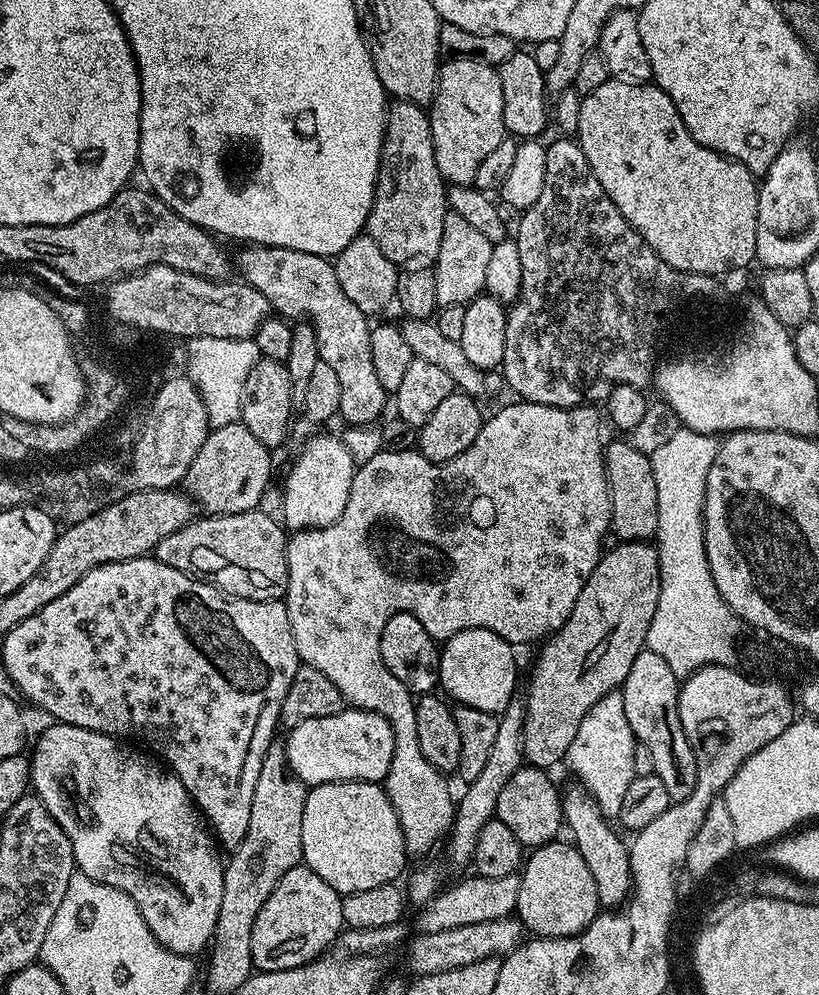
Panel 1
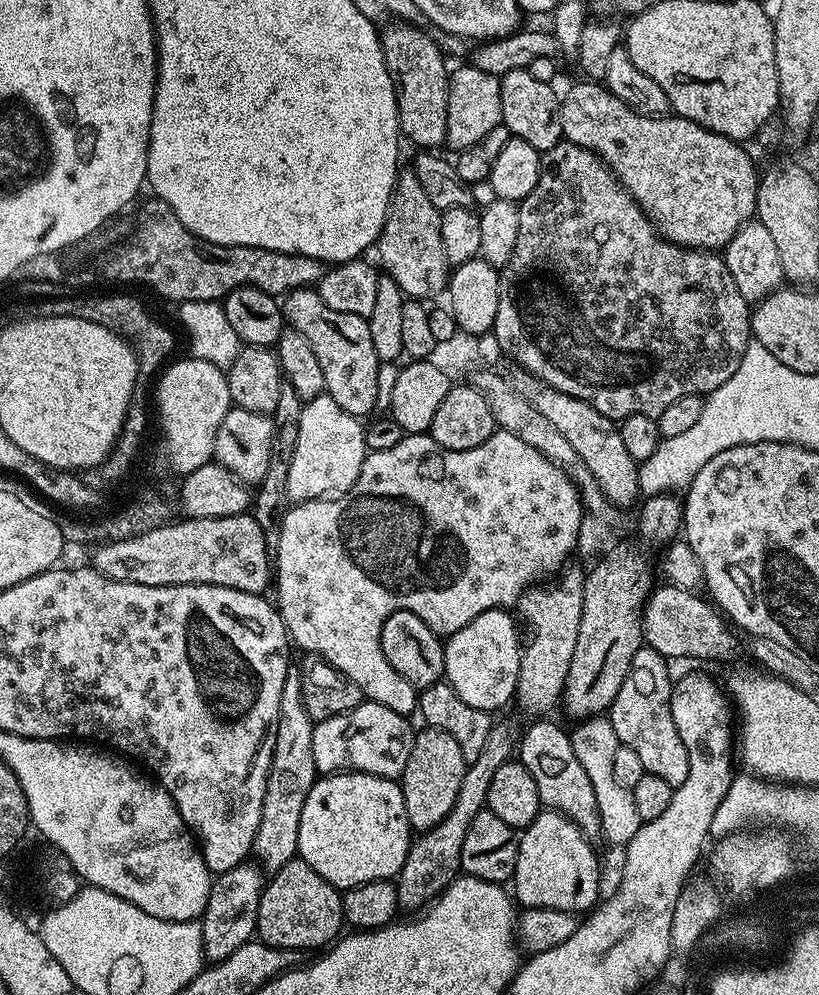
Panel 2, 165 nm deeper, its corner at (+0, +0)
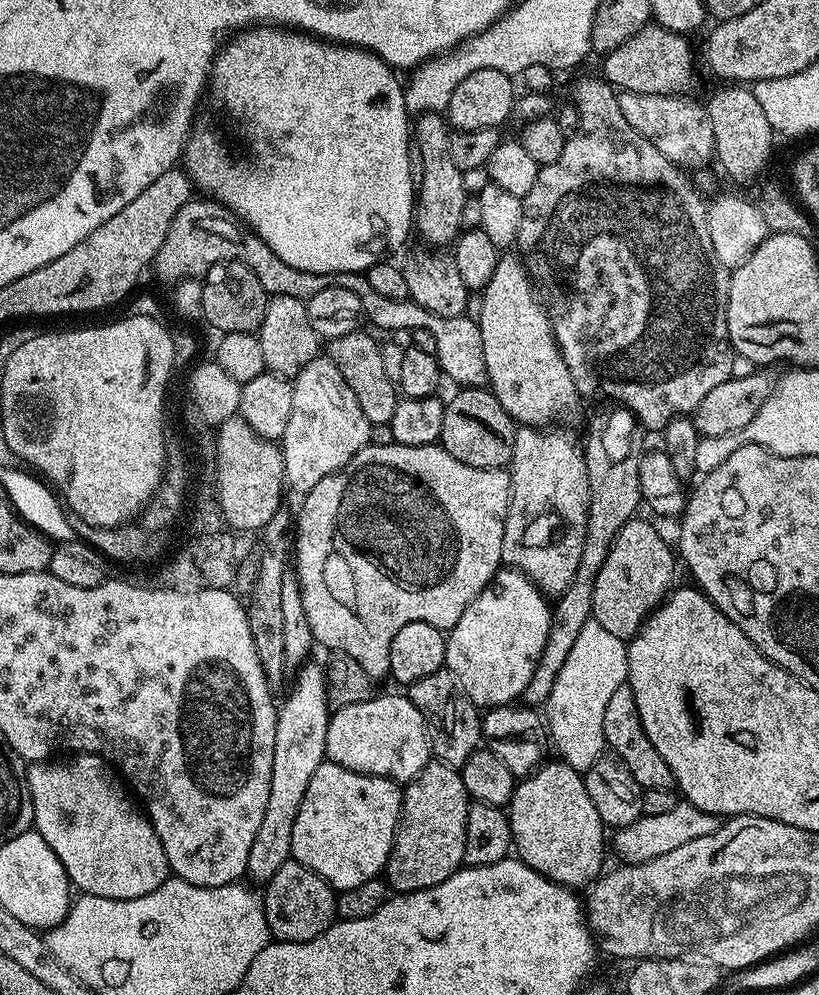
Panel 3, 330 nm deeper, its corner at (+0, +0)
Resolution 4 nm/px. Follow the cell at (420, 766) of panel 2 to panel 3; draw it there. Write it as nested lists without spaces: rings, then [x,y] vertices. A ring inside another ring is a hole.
[[[429,759],[422,771],[407,781],[400,801],[400,822],[386,869],[387,883],[397,893],[438,886],[438,882],[446,882],[446,878],[464,864],[469,803],[470,797],[459,771],[442,760]]]

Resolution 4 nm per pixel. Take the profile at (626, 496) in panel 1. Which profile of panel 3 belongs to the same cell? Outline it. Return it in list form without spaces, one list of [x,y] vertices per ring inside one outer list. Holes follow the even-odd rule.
[[[504,254],[497,259],[494,274],[482,290],[484,301],[480,304],[478,323],[482,334],[482,354],[486,358],[486,384],[498,402],[502,402],[502,410],[506,410],[506,414],[510,414],[517,425],[541,430],[560,426],[558,424],[563,420],[571,418],[572,412],[579,410],[582,400],[574,386],[574,378],[570,378],[556,339],[552,337],[548,313],[534,295],[534,285],[528,279],[528,272],[515,255],[508,255],[512,254]]]

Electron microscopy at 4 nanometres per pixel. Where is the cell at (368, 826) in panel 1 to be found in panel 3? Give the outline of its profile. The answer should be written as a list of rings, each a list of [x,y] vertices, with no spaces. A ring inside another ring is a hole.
[[[331,762],[320,764],[318,770],[314,770],[314,778],[310,778],[310,786],[306,786],[306,798],[302,798],[302,806],[298,810],[298,818],[294,818],[291,859],[296,860],[310,870],[314,870],[314,874],[318,874],[327,884],[331,884],[333,889],[336,890],[362,886],[362,882],[370,882],[377,879],[388,866],[388,856],[392,852],[392,843],[396,837],[396,829],[400,822],[401,799],[402,792],[398,787],[397,781],[390,780],[386,776],[364,776],[361,772],[351,772],[349,768],[344,768],[340,764]]]

